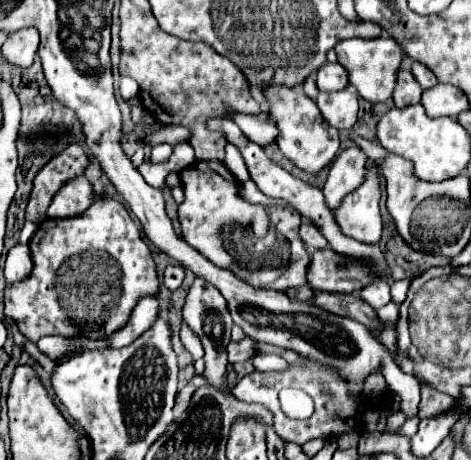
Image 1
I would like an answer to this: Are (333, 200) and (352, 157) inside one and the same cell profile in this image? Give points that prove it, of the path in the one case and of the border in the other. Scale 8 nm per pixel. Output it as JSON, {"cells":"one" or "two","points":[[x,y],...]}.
{"cells":"one","points":[[328,193]]}

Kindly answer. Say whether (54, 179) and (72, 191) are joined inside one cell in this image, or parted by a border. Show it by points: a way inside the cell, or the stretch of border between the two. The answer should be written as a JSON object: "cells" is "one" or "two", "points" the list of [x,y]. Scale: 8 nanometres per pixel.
{"cells":"two","points":[[48,217],[47,208],[51,205],[54,195],[67,182],[83,175]]}

